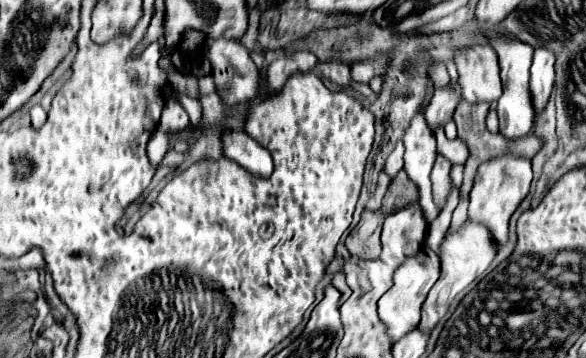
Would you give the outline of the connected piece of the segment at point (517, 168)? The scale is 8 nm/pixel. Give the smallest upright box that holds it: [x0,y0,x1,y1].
[468,155,532,245]

